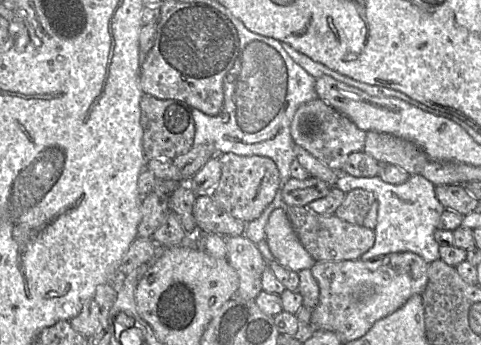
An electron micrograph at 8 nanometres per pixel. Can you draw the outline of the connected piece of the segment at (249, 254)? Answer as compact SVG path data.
M245 235L226 237L227 260L236 270L239 286L234 297L254 300L262 291L262 273L269 266L257 245Z

